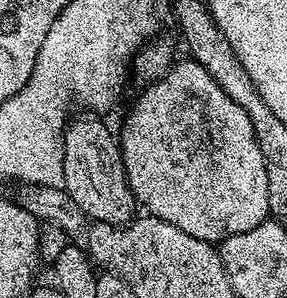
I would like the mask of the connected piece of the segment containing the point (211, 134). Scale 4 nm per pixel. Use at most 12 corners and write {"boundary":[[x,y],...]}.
{"boundary":[[175,61],[131,104],[135,203],[220,244],[271,217],[248,112]]}

